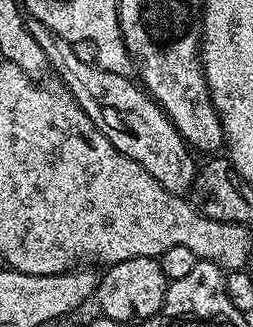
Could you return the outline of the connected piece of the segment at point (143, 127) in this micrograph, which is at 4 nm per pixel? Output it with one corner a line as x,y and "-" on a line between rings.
51,30
37,31
35,41
43,49
48,66
52,71
54,69
61,78
60,86
73,96
73,100
83,109
83,113
87,113
87,117
91,117
91,121
105,134
107,141
111,141
111,145
115,145
115,149
119,149
119,153
131,157
131,161
135,161
143,169
147,169
147,173
151,173
151,177
155,177
155,181
159,181
169,192
186,194
194,177
197,176
199,167
196,162
193,164
193,159
189,156
191,154
189,144
177,132
177,127
169,120
169,116
166,115
163,108
157,104
157,100
136,82
133,84
128,74
107,72
98,67
95,62
79,61
73,52
72,42
54,34

